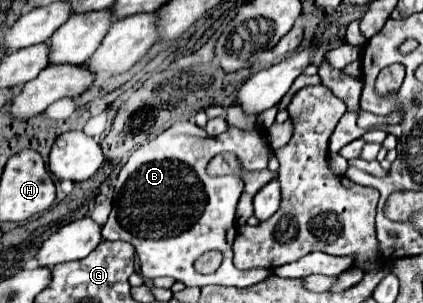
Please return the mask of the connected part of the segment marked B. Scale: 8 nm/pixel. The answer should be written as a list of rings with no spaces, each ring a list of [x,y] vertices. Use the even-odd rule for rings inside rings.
[[[174,122],[166,132],[158,134],[154,140],[142,144],[132,152],[124,168],[120,170],[114,186],[114,206],[106,226],[102,228],[104,240],[124,240],[136,248],[140,270],[144,278],[172,276],[174,280],[184,282],[186,286],[206,286],[206,284],[222,284],[222,286],[250,286],[266,280],[272,272],[266,268],[254,268],[247,271],[238,270],[232,264],[232,242],[236,236],[236,204],[244,190],[244,180],[240,176],[210,176],[206,172],[208,162],[222,152],[234,152],[238,156],[240,168],[244,172],[264,170],[270,160],[270,148],[266,146],[264,134],[256,128],[240,130],[230,126],[230,130],[220,136],[208,136],[204,128],[198,128],[194,122]],[[208,250],[222,252],[222,264],[214,274],[192,274],[192,264]]]

